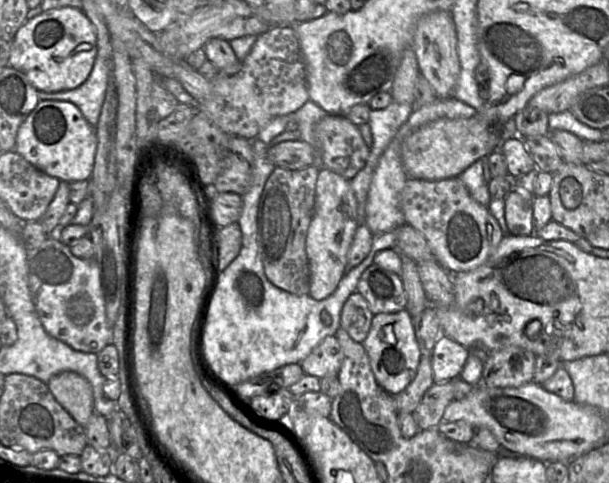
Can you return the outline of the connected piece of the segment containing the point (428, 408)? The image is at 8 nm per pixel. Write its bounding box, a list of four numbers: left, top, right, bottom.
[413,382,454,430]

